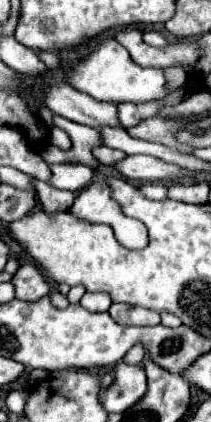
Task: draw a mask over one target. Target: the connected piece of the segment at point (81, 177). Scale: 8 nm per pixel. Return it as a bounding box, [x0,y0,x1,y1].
[48,165,93,191]

